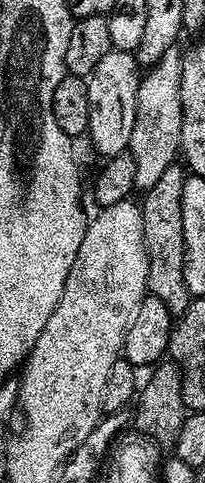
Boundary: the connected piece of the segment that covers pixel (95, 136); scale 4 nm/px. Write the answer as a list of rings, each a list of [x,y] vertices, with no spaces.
[[[110,50],[95,65],[87,77],[87,101],[89,102],[89,129],[87,139],[93,142],[101,157],[122,154],[131,141],[131,129],[135,125],[137,94],[143,78],[143,68],[131,51]]]

